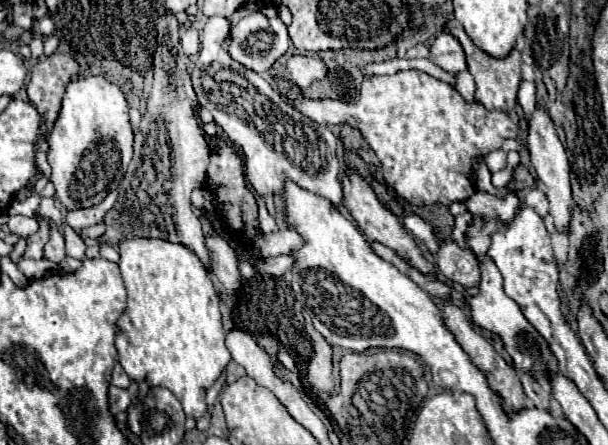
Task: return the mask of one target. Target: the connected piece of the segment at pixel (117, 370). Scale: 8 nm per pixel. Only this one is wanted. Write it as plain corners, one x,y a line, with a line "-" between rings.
117,363
115,367
113,367
113,377
111,377
111,385
115,385
115,387
123,387
123,389
127,389
129,387
129,377
127,377
127,373
123,371
123,367

